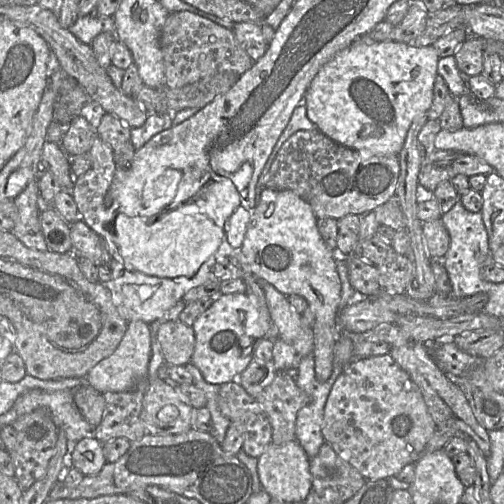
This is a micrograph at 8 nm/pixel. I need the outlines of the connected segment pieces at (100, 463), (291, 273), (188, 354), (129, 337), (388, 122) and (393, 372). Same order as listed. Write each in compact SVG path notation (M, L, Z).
M95 437L79 441L72 453L73 466L84 476L97 475L107 463L103 444Z
M266 187L261 193L260 203L251 213L240 251L245 262L249 264L251 272L258 279L269 282L286 296L297 294L307 300L308 307L315 315L313 354L316 378L320 382L325 382L332 374L334 346L339 337L338 314L342 286L334 251L322 239L317 227L317 220L310 204L292 190L274 190Z
M180 320L164 322L158 329L157 339L168 365L185 366L191 362L196 344L192 326Z
M134 320L128 323L128 329L118 348L113 354L101 360L87 374L86 378L93 388L100 393L126 392L136 387L143 378L148 378L149 362L151 359L151 329L149 324Z
M362 36L314 77L303 98L307 117L318 131L342 146L376 155L398 155L412 122L432 105L439 59L434 46L376 42Z
M354 346L352 362L345 365L344 370L340 373L336 381L334 382L329 396L326 401L324 409L324 419L322 422L322 434L325 442L330 444L335 452L351 466L353 466L365 479L367 480L379 480L384 478L395 477L404 466L407 464L416 463L422 458L422 455L426 452L426 445L436 430L436 425L428 412L427 406L423 399L420 389L411 379L409 374L404 371L393 359L390 354L368 357L355 357Z

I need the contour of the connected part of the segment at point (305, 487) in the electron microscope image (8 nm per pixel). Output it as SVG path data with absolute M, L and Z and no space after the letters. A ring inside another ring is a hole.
M297 440L281 445L270 443L258 458L258 475L264 490L271 499L282 502L302 503L312 487L310 460Z

